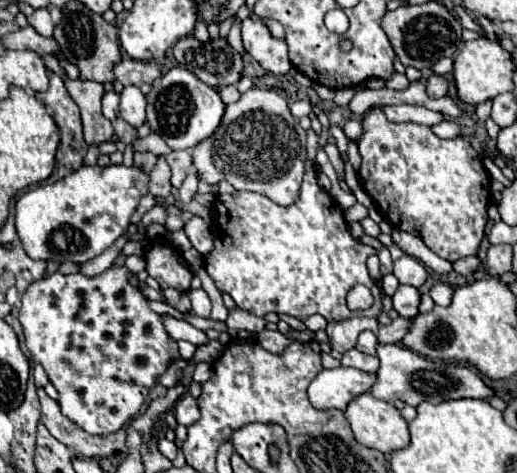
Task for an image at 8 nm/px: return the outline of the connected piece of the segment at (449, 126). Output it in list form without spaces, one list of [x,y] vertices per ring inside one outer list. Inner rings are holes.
[[[439,122],[439,124],[431,126],[431,130],[439,138],[455,138],[455,136],[459,136],[459,126],[455,122]]]

